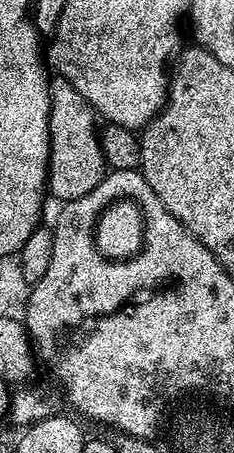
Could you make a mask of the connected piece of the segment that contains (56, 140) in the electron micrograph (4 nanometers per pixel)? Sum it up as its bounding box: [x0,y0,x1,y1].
[47,75,109,203]

